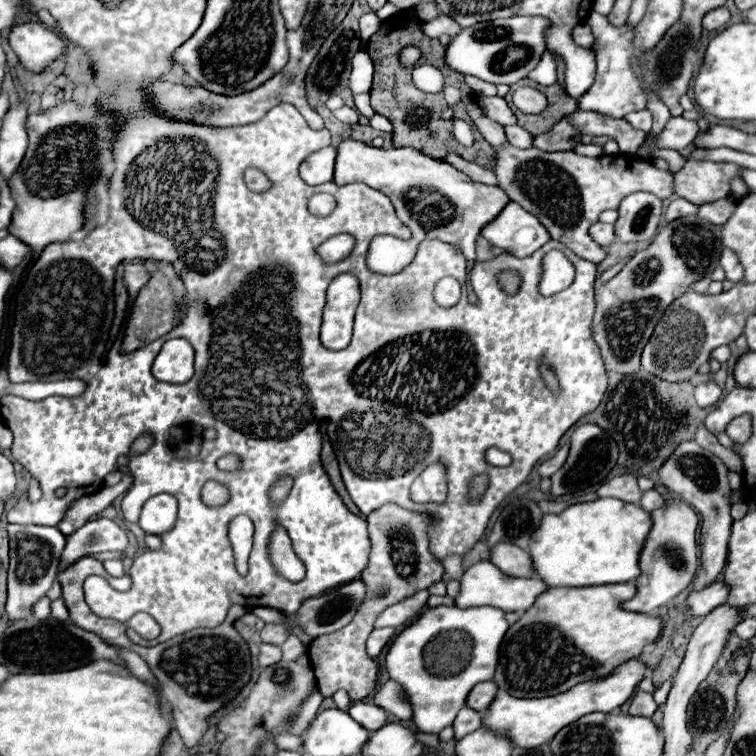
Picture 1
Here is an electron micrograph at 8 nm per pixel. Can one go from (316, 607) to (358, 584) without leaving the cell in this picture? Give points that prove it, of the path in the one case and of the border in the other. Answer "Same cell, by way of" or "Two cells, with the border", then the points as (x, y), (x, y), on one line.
Same cell, by way of (336, 595)

